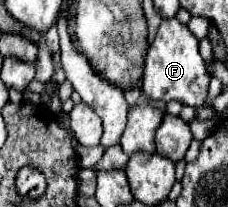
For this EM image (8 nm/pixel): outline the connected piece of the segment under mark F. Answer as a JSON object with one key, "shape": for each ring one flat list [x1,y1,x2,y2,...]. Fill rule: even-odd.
{"shape":[[175,17,163,19,153,45,145,57,145,75,143,75,143,91,155,101,181,101,189,107,203,107,209,95,209,79,205,61,199,55,197,37,181,25]]}

